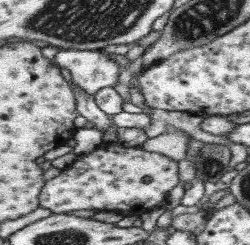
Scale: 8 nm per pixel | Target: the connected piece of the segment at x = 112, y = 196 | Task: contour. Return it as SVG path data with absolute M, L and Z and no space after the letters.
M119 143L97 146L91 153L81 154L59 170L59 174L40 187L38 205L52 214L69 211L118 211L124 216L141 216L147 210L161 208L167 193L179 183L177 163L161 153L143 151Z

